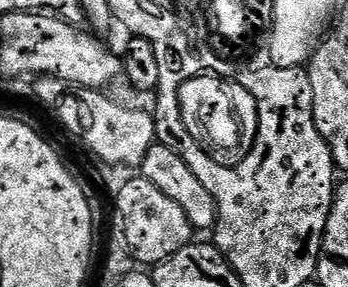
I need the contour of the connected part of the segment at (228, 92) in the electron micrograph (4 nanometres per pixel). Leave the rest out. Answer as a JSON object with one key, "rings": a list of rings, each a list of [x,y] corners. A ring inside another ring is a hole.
{"rings":[[[202,74],[187,81],[178,92],[179,106],[183,114],[183,122],[187,122],[187,130],[191,138],[215,162],[228,168],[234,168],[251,150],[257,141],[257,100],[233,78],[224,80],[220,74]]]}

